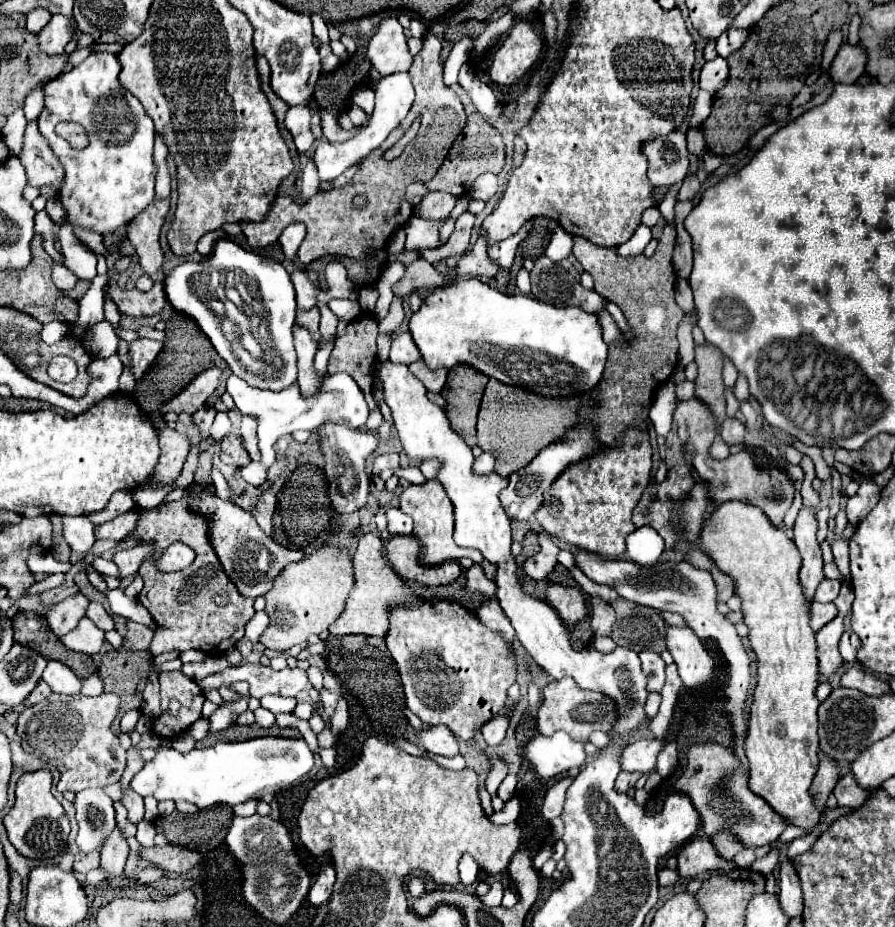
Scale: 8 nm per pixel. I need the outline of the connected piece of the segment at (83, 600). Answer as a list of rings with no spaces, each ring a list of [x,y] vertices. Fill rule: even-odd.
[[[76,593],[76,595],[70,595],[66,597],[64,601],[60,601],[58,605],[52,605],[52,609],[48,611],[46,619],[48,619],[48,625],[50,629],[58,635],[58,637],[64,637],[66,633],[70,633],[78,621],[86,615],[86,609],[90,605],[90,599],[82,593]]]

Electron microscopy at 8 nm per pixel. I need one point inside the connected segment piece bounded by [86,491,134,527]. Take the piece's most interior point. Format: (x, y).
(121, 501)

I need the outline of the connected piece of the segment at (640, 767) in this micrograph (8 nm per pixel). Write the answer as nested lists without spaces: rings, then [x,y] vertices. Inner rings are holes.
[[[638,739],[634,743],[630,743],[624,751],[622,751],[622,759],[620,759],[620,767],[622,771],[628,773],[650,773],[654,769],[656,757],[662,751],[664,741],[656,741],[656,739]]]

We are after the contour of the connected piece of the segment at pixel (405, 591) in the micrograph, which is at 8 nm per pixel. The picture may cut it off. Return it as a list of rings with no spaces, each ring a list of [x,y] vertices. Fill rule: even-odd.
[[[366,533],[362,535],[358,543],[358,551],[352,559],[354,565],[354,587],[348,595],[346,607],[340,613],[340,617],[336,619],[336,623],[332,623],[328,627],[328,631],[332,635],[350,635],[350,633],[360,633],[360,635],[376,635],[376,637],[386,637],[386,631],[390,629],[390,611],[392,611],[392,603],[406,603],[406,605],[418,605],[422,603],[418,599],[418,595],[414,593],[414,589],[400,579],[394,569],[384,561],[382,557],[382,541],[376,537],[374,533]]]

